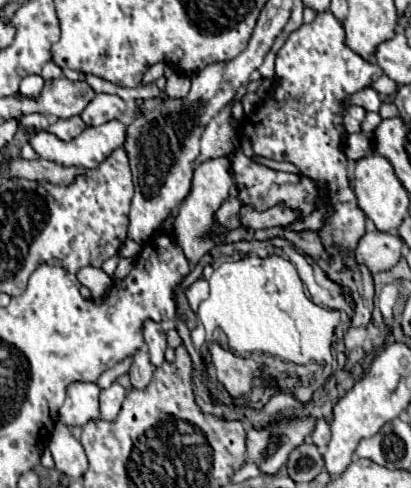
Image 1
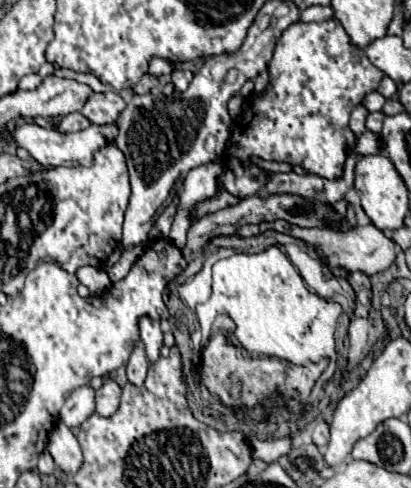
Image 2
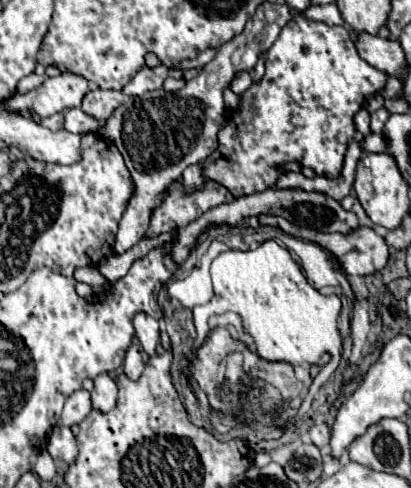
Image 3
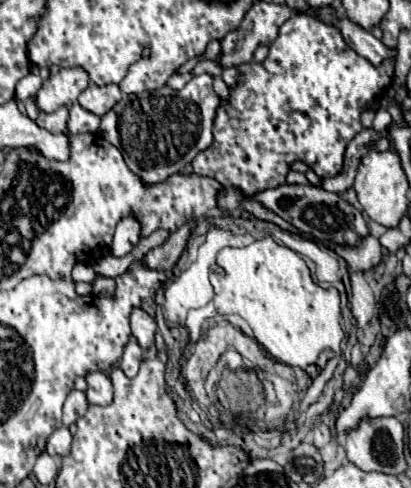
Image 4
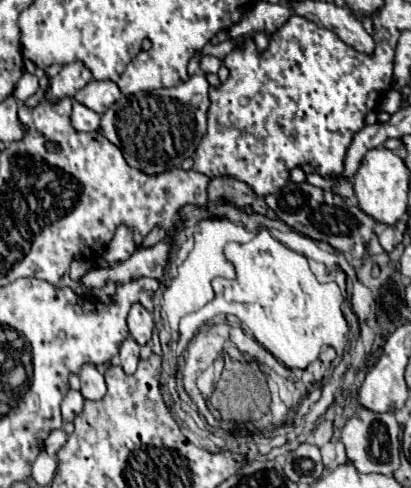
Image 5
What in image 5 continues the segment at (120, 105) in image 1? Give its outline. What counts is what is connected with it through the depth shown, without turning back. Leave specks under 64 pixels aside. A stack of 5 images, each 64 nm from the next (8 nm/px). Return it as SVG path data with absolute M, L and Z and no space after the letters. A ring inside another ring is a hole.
M92 80L80 92L76 92L74 98L94 112L104 114L120 96L120 88L112 80Z

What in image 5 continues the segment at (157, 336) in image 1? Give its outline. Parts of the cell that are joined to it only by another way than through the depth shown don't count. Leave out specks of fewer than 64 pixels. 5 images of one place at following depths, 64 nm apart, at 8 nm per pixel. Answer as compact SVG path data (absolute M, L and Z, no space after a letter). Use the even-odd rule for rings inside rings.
M134 304L130 308L130 312L128 312L128 330L140 346L144 346L150 340L152 330L154 330L154 318L142 304Z

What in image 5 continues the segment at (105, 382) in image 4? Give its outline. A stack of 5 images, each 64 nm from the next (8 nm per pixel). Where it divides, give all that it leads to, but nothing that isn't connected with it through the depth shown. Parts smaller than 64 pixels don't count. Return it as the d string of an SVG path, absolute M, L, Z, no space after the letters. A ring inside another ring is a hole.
M84 364L78 372L80 378L80 394L88 400L100 400L106 392L106 384L104 384L104 376L96 370L94 364Z

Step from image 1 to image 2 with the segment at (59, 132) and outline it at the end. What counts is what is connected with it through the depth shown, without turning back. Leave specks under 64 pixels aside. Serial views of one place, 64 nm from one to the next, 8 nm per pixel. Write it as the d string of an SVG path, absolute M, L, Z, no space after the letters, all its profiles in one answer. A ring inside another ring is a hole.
M72 112L72 114L62 116L62 122L60 122L58 130L60 130L60 132L78 132L78 130L82 128L80 124L84 124L84 122L90 124L90 120L84 118L80 112Z

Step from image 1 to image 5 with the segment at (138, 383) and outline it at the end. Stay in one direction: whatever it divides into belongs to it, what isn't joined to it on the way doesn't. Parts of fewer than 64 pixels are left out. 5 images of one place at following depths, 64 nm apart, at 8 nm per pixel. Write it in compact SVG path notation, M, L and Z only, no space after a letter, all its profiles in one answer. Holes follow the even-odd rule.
M128 336L122 346L120 346L120 352L118 352L118 362L120 366L124 368L126 374L132 374L136 372L136 366L138 366L138 352L140 352L140 346L136 344L136 340L132 340L132 336Z

